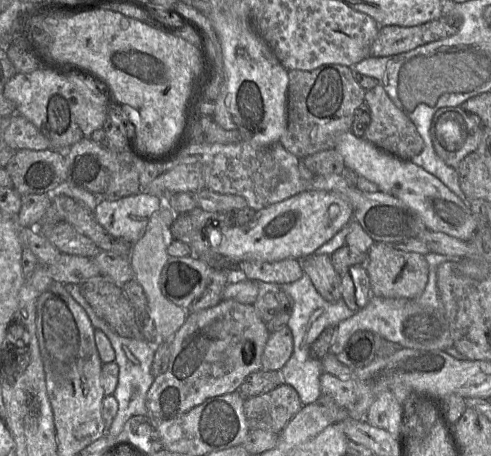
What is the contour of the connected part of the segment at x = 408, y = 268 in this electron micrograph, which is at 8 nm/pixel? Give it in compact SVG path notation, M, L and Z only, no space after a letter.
M374 242L367 252L364 265L369 279L371 295L382 298L419 298L427 284L429 266L422 254L407 252L381 242Z

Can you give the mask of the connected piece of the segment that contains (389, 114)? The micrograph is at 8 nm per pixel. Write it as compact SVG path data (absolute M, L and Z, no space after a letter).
M377 84L375 87L366 90L364 99L369 106L371 117L363 135L364 139L402 160L410 160L422 151L424 142L414 123L395 106L381 85Z

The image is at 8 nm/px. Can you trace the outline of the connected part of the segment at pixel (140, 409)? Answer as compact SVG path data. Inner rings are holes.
M63 284L74 300L84 309L94 328L102 330L108 337L115 351L115 362L119 366L118 384L113 396L118 401L118 411L107 434L114 439L123 436L125 423L133 416L147 416L146 396L155 377L151 373L151 367L155 355L156 344L144 339L122 337L115 333L103 320L101 320L87 303L77 284Z

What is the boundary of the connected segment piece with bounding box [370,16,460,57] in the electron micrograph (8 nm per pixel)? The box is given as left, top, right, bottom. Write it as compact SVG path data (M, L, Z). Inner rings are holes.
M448 16L416 26L380 26L371 44L370 56L389 56L409 51L422 44L451 36L458 31L459 26L458 18Z

